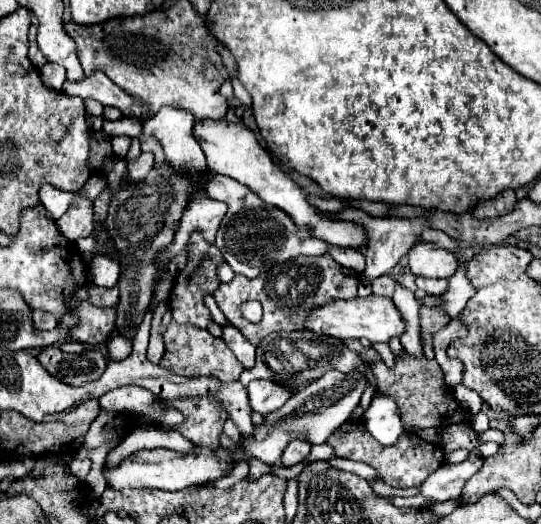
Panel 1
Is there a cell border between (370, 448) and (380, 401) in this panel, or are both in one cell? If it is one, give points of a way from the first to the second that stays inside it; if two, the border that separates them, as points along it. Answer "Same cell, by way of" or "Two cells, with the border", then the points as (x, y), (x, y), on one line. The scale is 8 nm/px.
Two cells, with the border (362, 427), (385, 446), (393, 445), (406, 431)

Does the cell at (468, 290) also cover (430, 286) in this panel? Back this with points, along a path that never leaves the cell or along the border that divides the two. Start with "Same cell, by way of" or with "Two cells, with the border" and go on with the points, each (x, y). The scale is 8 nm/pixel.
Two cells, with the border (429, 295), (435, 295), (439, 297), (441, 294), (443, 294), (443, 292), (445, 292), (445, 290), (447, 289), (448, 279)

